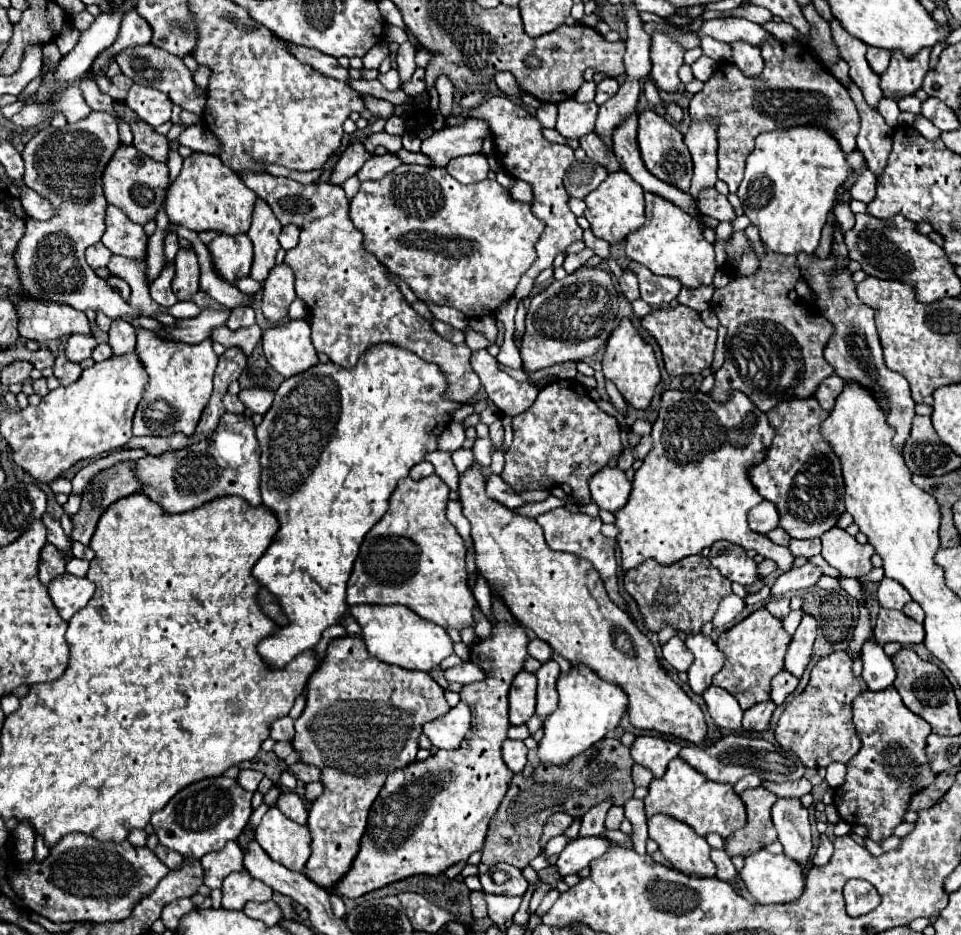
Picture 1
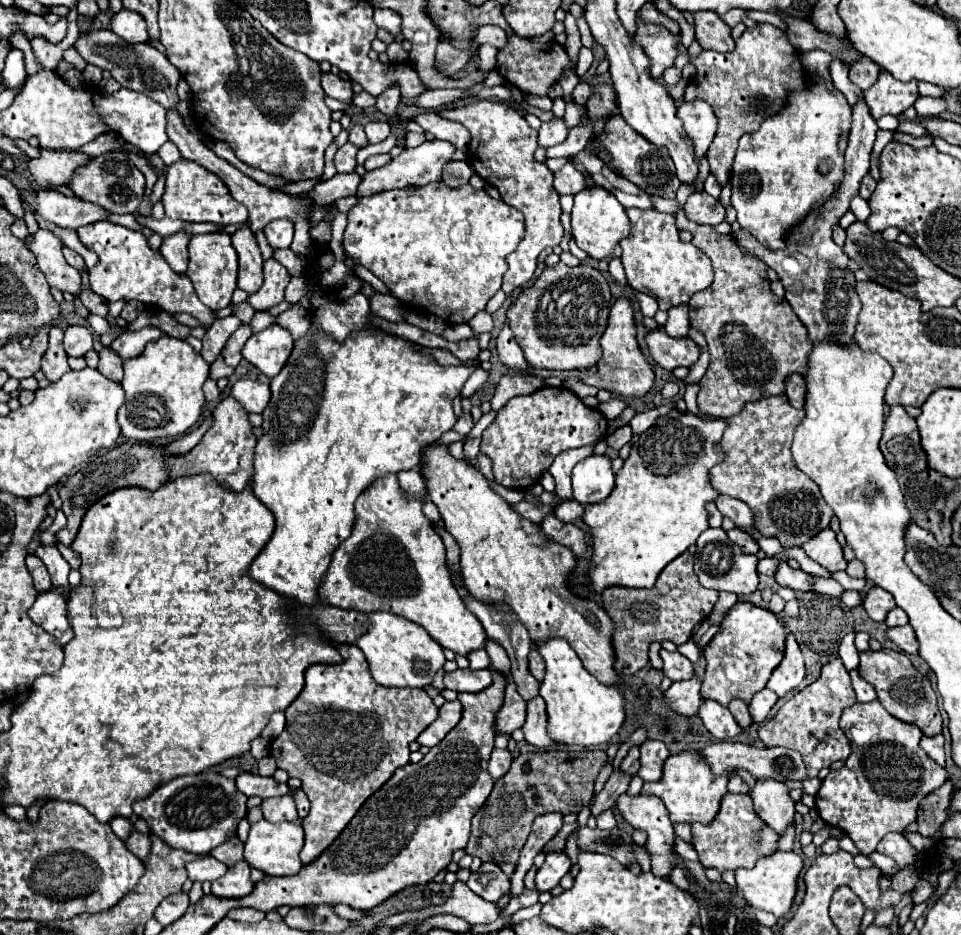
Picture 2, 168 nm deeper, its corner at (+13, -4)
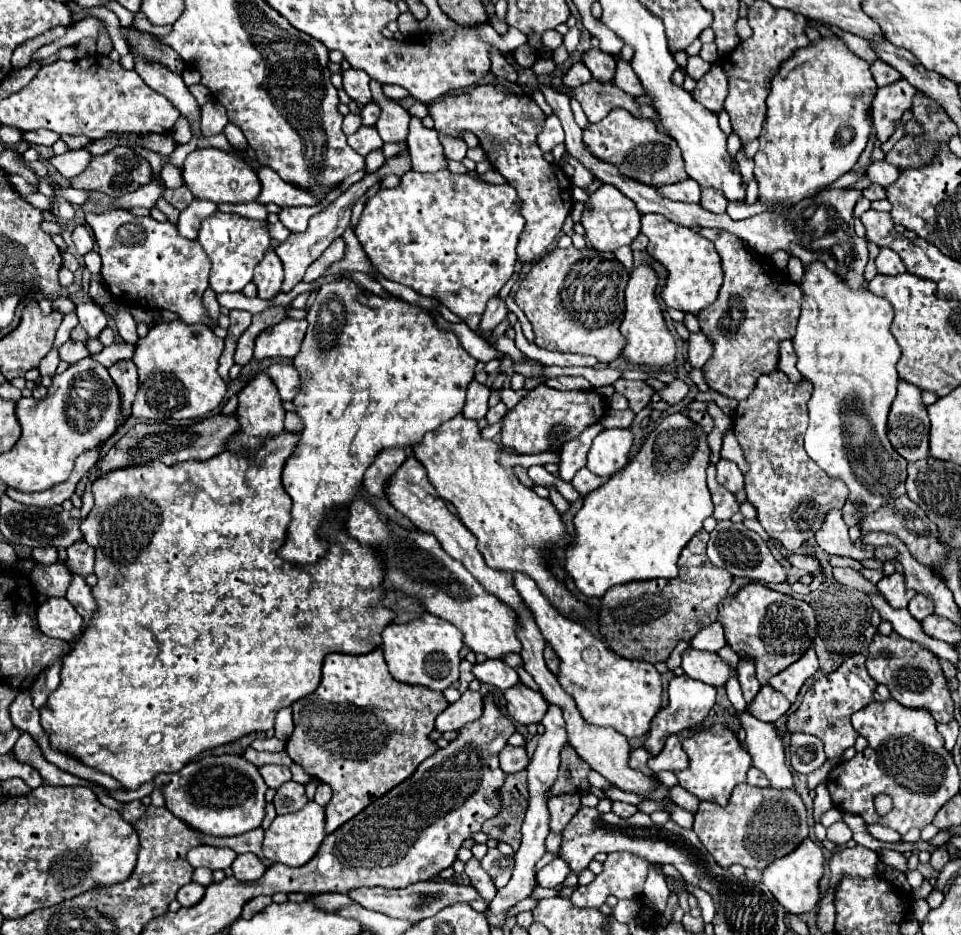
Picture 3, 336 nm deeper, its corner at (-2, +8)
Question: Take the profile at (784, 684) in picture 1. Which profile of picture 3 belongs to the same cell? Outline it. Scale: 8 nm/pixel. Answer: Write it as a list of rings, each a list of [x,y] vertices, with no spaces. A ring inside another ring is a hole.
[[[763,685],[761,691],[755,695],[755,699],[745,707],[745,711],[755,715],[759,721],[775,723],[781,715],[789,711],[789,707],[791,703],[787,701],[787,697],[783,697],[783,693],[775,691],[773,687]]]

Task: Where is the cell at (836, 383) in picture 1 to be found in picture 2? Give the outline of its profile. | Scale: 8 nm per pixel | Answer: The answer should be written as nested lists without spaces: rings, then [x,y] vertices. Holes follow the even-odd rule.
[[[790,375],[786,381],[786,397],[790,401],[792,407],[802,409],[804,407],[804,399],[806,399],[806,383],[802,375]]]

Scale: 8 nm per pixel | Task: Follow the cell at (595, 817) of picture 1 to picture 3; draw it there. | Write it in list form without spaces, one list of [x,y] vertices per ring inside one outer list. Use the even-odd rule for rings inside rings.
[[[643,747],[641,749],[633,749],[631,757],[629,757],[629,767],[635,769],[635,771],[643,771],[643,775],[653,777],[653,771],[647,767],[649,757],[651,757],[651,753],[647,753]]]

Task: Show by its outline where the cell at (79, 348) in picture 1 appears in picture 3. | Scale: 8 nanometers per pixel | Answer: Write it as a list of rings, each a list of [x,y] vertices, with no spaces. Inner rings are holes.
[[[89,301],[89,303],[81,303],[77,305],[77,317],[79,317],[79,323],[85,327],[85,331],[89,333],[89,337],[99,337],[99,333],[105,329],[107,325],[107,317],[103,313],[103,309],[95,303],[95,301]]]

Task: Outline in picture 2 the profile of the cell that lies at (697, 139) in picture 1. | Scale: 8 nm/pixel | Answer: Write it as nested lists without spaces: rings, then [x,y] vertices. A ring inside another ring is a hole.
[[[696,101],[696,103],[682,103],[678,107],[678,119],[684,123],[684,131],[692,143],[696,163],[700,163],[714,139],[718,123],[716,115],[708,103]]]

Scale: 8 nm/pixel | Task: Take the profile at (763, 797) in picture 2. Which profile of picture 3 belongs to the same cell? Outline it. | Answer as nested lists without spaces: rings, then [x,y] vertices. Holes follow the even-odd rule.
[[[749,713],[739,715],[739,723],[747,731],[745,745],[749,747],[749,755],[753,765],[767,775],[771,781],[771,787],[777,789],[789,789],[793,787],[793,775],[789,767],[785,765],[785,751],[783,741],[777,735],[775,727],[771,723],[763,723],[755,719]]]

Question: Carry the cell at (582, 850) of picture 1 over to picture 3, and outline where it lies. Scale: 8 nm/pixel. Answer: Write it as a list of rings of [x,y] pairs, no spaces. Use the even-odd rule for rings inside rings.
[[[553,859],[549,865],[545,865],[543,869],[537,871],[537,885],[539,887],[557,887],[565,881],[569,873],[569,867],[563,859]]]

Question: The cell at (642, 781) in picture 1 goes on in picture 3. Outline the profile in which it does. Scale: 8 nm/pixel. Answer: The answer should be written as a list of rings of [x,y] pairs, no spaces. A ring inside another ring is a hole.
[[[687,675],[671,679],[667,691],[669,691],[669,703],[651,721],[651,731],[647,733],[647,739],[645,739],[645,749],[651,755],[657,755],[663,749],[663,745],[665,745],[665,741],[667,741],[669,735],[677,735],[683,729],[689,729],[693,725],[703,723],[703,719],[707,717],[709,709],[715,705],[715,693],[717,693],[715,687],[705,685],[701,681],[695,681],[695,679],[687,677]]]

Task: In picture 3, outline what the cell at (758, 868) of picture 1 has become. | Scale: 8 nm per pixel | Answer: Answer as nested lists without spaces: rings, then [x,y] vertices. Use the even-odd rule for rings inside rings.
[[[805,839],[793,853],[789,853],[787,857],[781,857],[777,861],[773,861],[765,871],[763,871],[763,883],[767,885],[767,889],[773,893],[773,897],[793,915],[801,915],[811,911],[817,901],[819,901],[819,881],[823,877],[823,865],[825,865],[825,857],[823,857],[823,849],[819,843]]]

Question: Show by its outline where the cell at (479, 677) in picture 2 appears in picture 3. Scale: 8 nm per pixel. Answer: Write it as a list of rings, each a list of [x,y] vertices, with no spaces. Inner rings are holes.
[[[487,659],[485,663],[475,663],[473,667],[473,673],[475,677],[481,681],[481,683],[487,683],[487,685],[493,685],[501,691],[509,689],[509,687],[515,687],[519,683],[519,675],[515,669],[511,669],[505,661],[501,659]]]

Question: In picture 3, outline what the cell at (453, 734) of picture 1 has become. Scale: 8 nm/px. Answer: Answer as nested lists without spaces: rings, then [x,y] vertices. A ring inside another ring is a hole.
[[[467,689],[459,701],[451,703],[443,713],[439,713],[435,721],[435,729],[439,733],[461,729],[463,725],[479,719],[483,713],[483,697],[479,691]]]

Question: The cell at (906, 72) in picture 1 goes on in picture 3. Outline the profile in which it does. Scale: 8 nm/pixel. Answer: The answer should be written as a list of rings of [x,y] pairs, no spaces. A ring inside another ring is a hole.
[[[905,79],[877,91],[873,99],[873,125],[881,143],[889,141],[889,137],[895,133],[897,121],[907,109],[911,109],[915,93],[917,89],[911,87]]]

